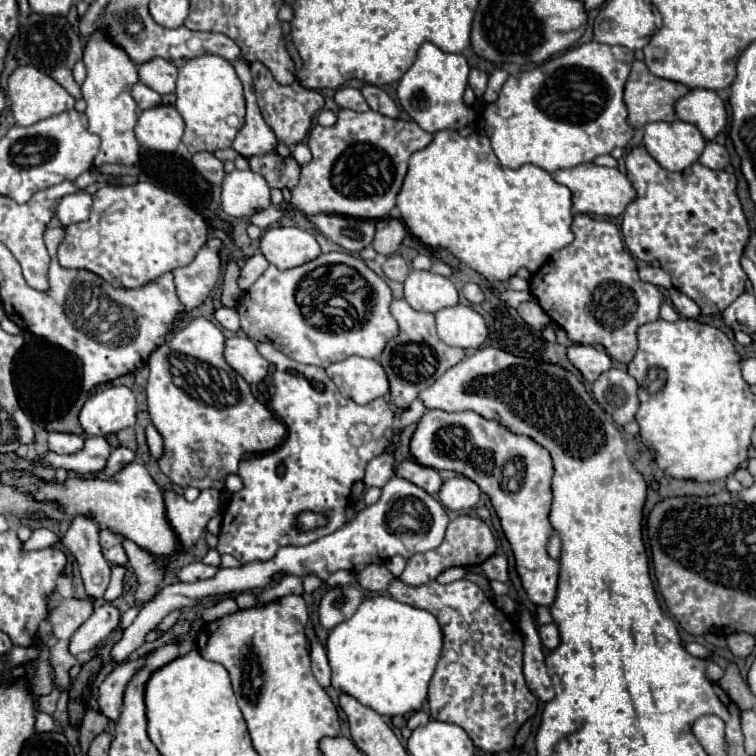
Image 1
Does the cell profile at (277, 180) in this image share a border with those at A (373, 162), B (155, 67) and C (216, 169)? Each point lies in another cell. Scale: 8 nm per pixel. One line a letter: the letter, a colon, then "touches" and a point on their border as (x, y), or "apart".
A: touches (298, 179)
B: apart
C: apart

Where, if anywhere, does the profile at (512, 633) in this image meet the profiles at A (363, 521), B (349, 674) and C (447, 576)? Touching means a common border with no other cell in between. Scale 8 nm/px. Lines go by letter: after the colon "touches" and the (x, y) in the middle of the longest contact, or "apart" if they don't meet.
A: touches (369, 565)
B: touches (437, 622)
C: touches (448, 582)

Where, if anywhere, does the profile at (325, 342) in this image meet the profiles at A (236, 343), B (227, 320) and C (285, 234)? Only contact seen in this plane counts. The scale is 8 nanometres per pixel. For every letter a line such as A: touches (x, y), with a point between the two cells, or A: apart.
A: touches (249, 337)
B: touches (239, 319)
C: touches (296, 266)

